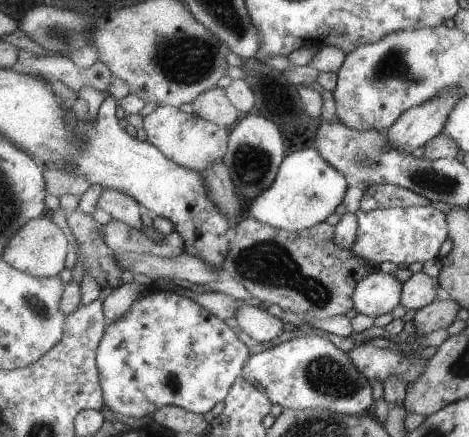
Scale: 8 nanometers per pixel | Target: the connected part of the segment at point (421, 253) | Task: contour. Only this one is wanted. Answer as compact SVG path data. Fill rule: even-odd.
M411 206L407 208L391 208L391 209L378 209L378 210L358 210L359 220L359 238L355 242L353 250L359 258L367 260L367 264L377 270L384 263L394 263L397 266L406 265L411 266L419 262L425 264L433 258L439 258L439 250L443 246L443 242L449 237L449 222L447 215L433 206Z

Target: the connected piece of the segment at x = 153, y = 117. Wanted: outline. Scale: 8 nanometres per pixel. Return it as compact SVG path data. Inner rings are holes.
M170 105L158 106L147 115L144 118L144 128L148 133L148 142L157 146L167 158L203 174L206 174L216 161L224 159L228 150L230 130L194 114L185 114Z

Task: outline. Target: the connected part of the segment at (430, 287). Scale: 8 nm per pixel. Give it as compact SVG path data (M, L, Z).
M425 272L413 273L413 275L403 283L402 306L406 310L423 309L425 306L438 300L440 292L440 278L431 278Z

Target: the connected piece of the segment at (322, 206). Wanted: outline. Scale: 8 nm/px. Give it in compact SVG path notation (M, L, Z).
M316 146L293 152L281 164L278 178L256 200L246 203L246 215L274 228L306 231L327 221L342 204L350 180L334 168Z

